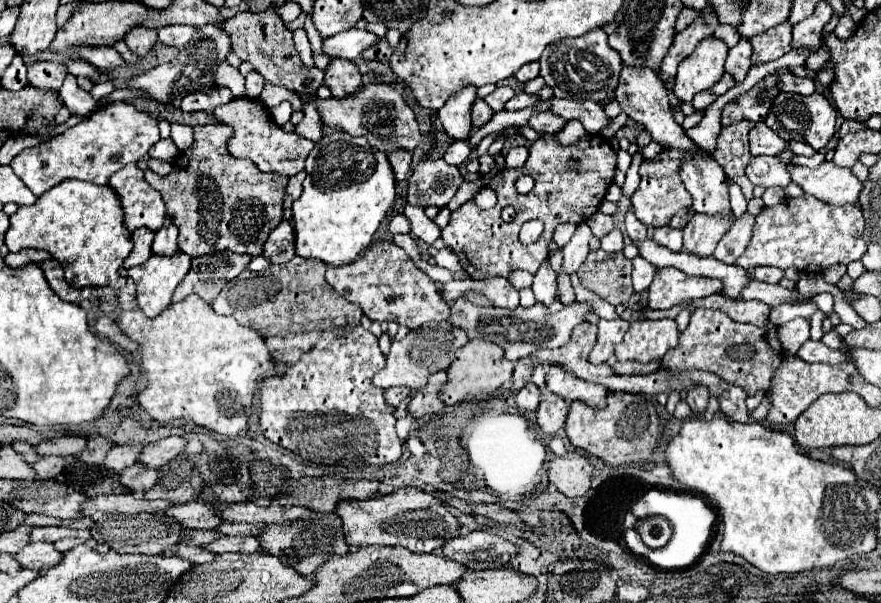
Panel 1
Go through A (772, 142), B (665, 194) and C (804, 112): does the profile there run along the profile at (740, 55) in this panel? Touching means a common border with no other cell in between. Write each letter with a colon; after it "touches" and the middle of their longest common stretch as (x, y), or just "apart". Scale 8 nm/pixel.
A: apart
B: apart
C: apart

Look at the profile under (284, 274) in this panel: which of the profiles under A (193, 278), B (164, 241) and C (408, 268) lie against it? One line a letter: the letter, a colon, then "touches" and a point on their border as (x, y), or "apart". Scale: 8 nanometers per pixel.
A: touches (227, 283)
B: apart
C: touches (339, 293)

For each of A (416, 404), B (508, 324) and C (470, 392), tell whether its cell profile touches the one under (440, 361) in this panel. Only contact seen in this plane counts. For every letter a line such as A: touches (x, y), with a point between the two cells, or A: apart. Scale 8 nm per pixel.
A: touches (429, 376)
B: touches (461, 329)
C: touches (455, 354)

